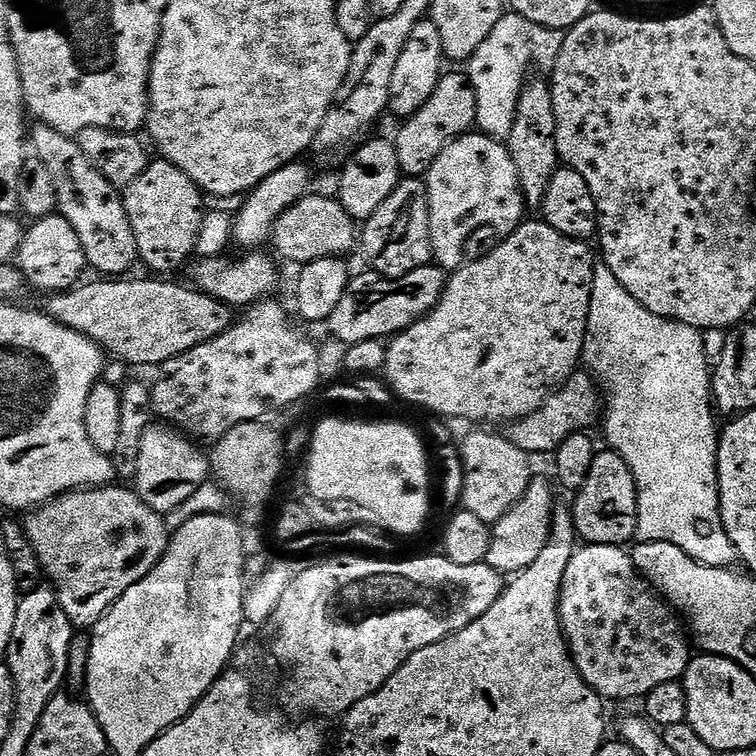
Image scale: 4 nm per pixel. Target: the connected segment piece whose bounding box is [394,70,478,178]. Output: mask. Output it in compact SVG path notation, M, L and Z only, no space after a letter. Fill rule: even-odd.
M445 71L438 86L434 86L434 94L426 98L426 106L422 106L403 121L404 124L394 135L394 143L398 150L398 166L401 173L408 178L427 177L430 166L459 136L469 135L476 128L478 114L478 98L474 94L474 86L468 81L463 71Z

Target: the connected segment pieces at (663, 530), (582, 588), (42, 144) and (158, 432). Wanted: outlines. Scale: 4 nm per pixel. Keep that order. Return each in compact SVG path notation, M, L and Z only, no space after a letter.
M597 267L592 283L592 293L590 294L590 314L584 335L582 360L585 365L588 363L586 365L587 371L602 385L602 392L606 397L606 411L602 416L602 424L604 420L604 436L608 439L607 447L611 451L617 452L626 462L626 466L630 466L630 474L634 474L634 482L638 490L636 535L640 540L671 542L672 545L678 546L678 550L686 550L686 554L690 554L690 558L694 558L711 568L727 568L735 565L738 557L736 547L732 545L726 530L722 526L720 487L716 473L716 455L718 454L720 437L718 435L718 424L716 428L717 417L714 415L714 401L712 399L712 368L710 367L710 360L708 364L707 354L704 353L704 336L705 333L701 329L691 328L677 320L667 320L658 314L650 314L650 310L646 310L646 306L642 306L636 301L618 282L618 278L614 278L614 274L609 268Z
M584 544L577 547L570 558L570 566L566 566L566 574L562 574L560 628L568 641L568 652L578 674L582 674L585 682L608 702L639 701L648 696L654 686L680 680L694 655L681 617L657 595L634 566L631 555L619 544Z
M42 123L35 125L36 129L30 132L30 148L34 151L35 159L46 162L50 170L50 175L54 177L54 187L58 189L58 202L60 203L59 215L74 226L74 234L78 234L78 242L82 242L82 250L88 259L88 268L94 270L97 268L99 275L104 278L120 278L131 270L135 264L138 264L138 253L136 243L134 242L134 230L128 221L128 215L124 209L124 197L98 170L94 170L92 163L82 154L82 150L76 145L75 139L50 126Z
M153 426L146 430L146 434L142 434L142 450L138 454L134 488L140 499L146 502L146 506L166 514L182 506L182 502L186 502L186 498L190 498L190 494L194 494L198 486L209 483L210 460L205 453L203 456L196 449L199 447L183 432L172 426L160 427L164 428Z

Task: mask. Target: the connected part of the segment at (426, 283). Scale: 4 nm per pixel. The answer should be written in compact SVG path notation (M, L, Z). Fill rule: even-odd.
M439 266L410 270L410 274L402 274L397 280L368 276L353 275L349 279L342 302L334 306L334 314L326 322L326 328L332 331L334 339L341 340L341 345L384 340L406 331L440 301L446 283L445 269Z

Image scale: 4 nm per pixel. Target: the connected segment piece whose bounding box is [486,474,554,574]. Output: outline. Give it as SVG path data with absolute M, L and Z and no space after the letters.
M533 475L532 481L526 486L526 494L518 501L498 523L491 525L492 541L486 563L502 574L515 574L522 568L527 568L530 558L546 546L552 529L553 485L540 477Z

